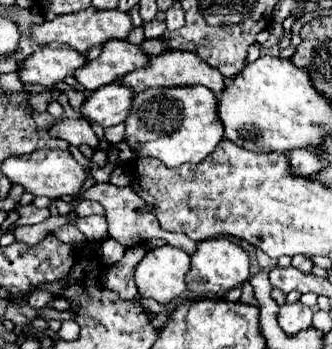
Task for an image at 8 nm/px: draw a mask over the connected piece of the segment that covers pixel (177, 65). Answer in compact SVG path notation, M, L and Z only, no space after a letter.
M168 50L164 54L152 56L152 64L148 68L132 70L132 72L128 72L128 76L122 76L118 82L126 88L132 88L134 92L140 92L140 90L152 88L152 86L194 86L194 84L202 84L202 86L210 88L214 94L220 94L224 90L222 74L216 72L214 68L210 68L208 64L204 64L192 52L184 52L184 50Z

